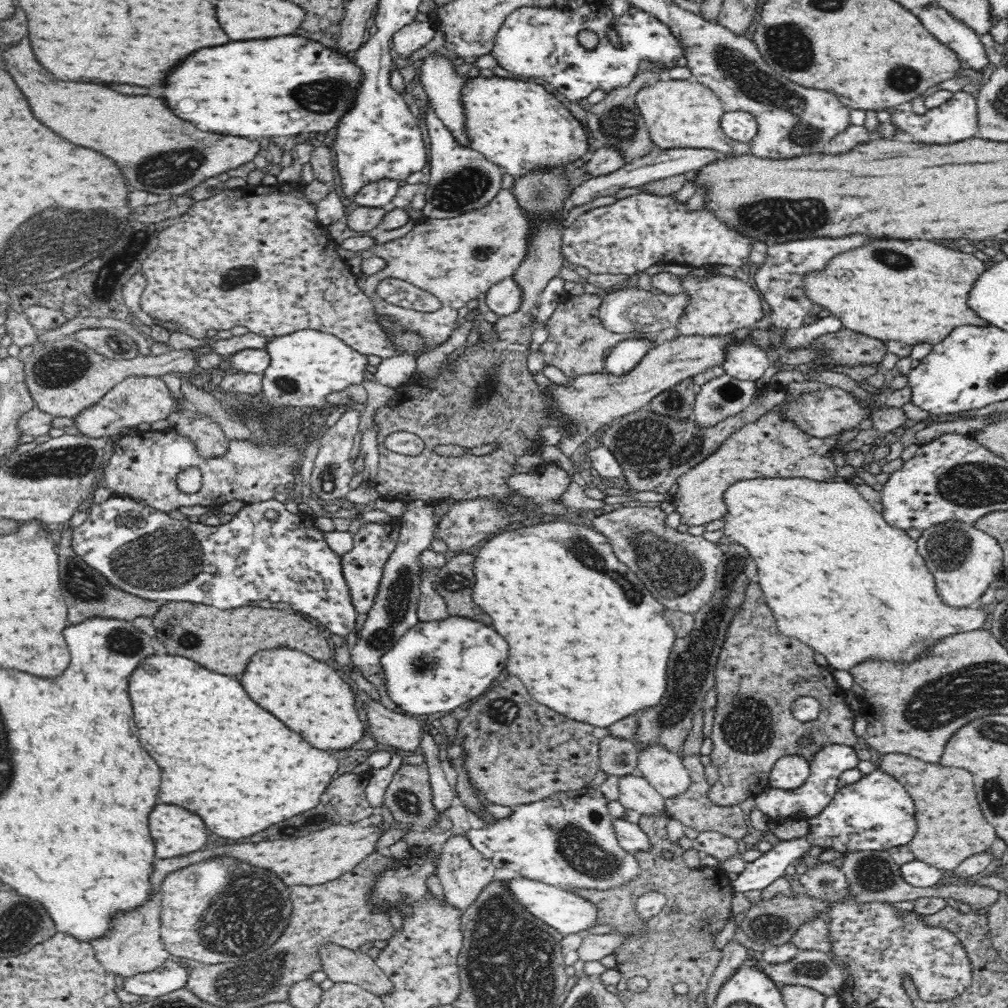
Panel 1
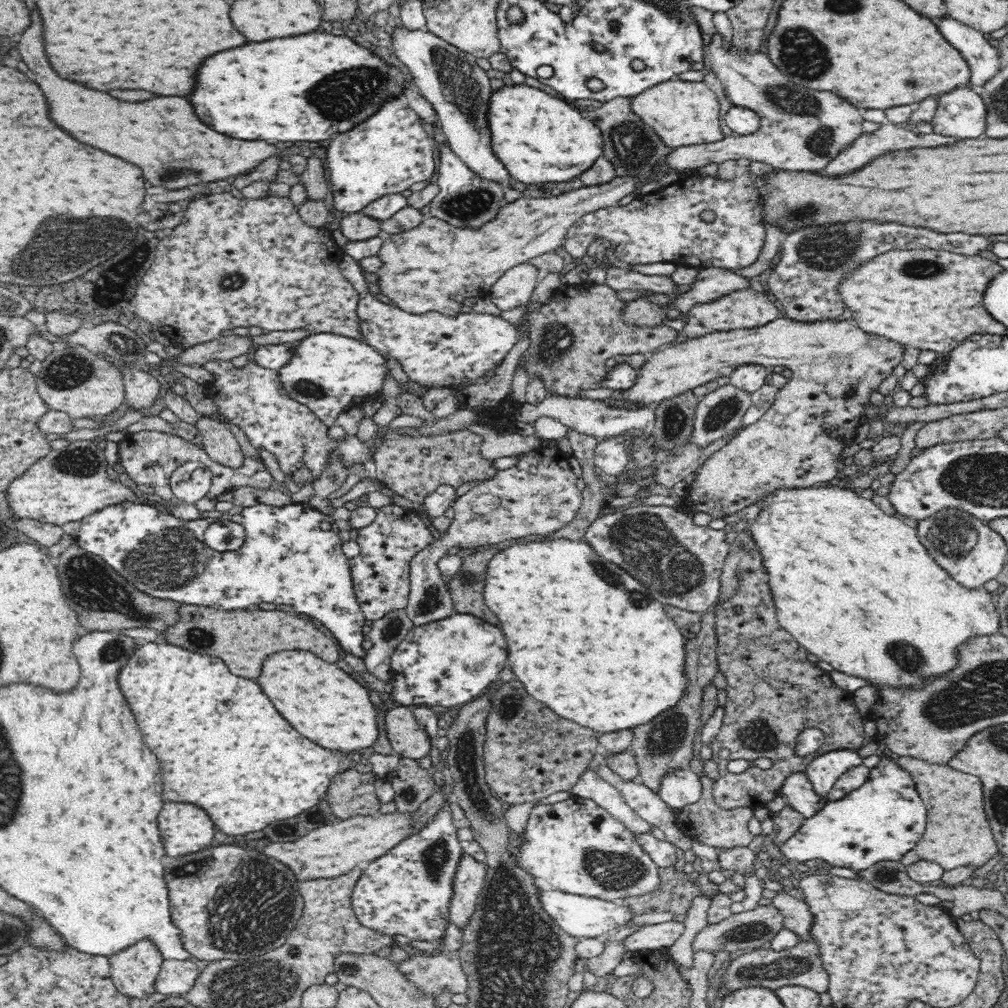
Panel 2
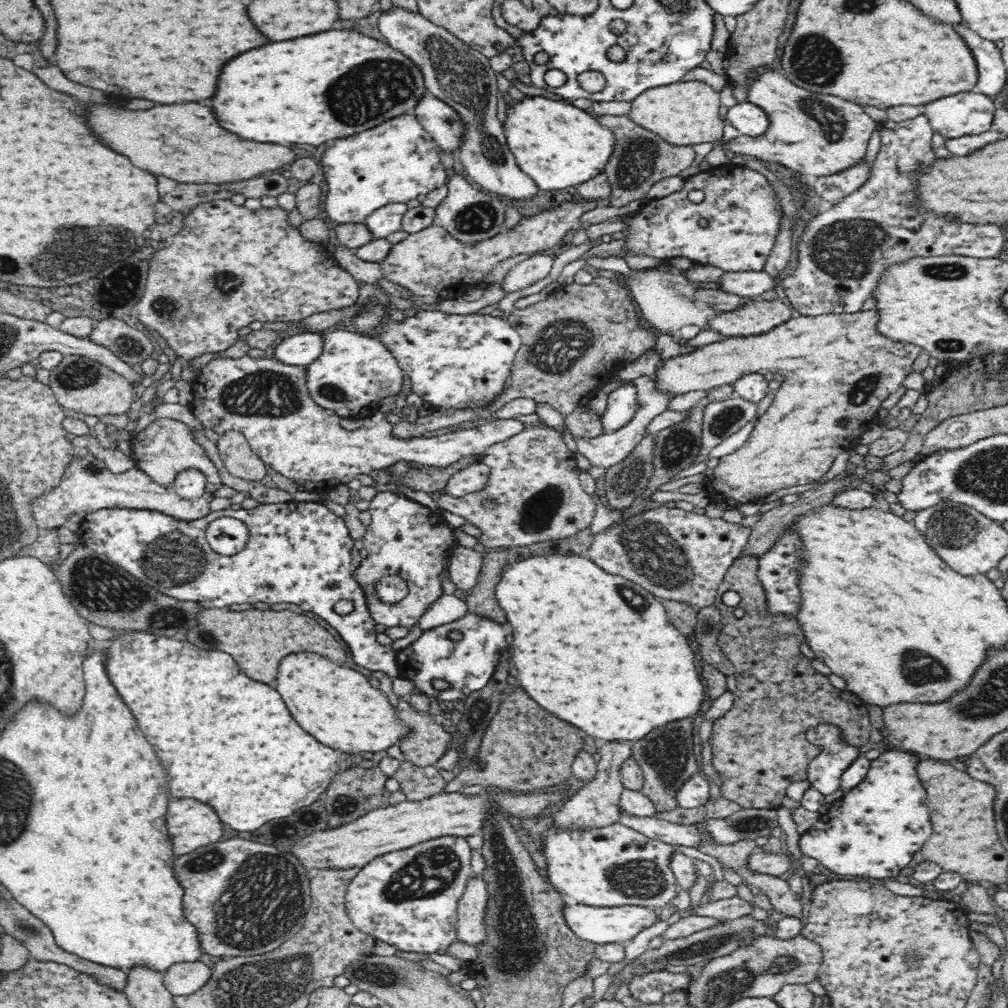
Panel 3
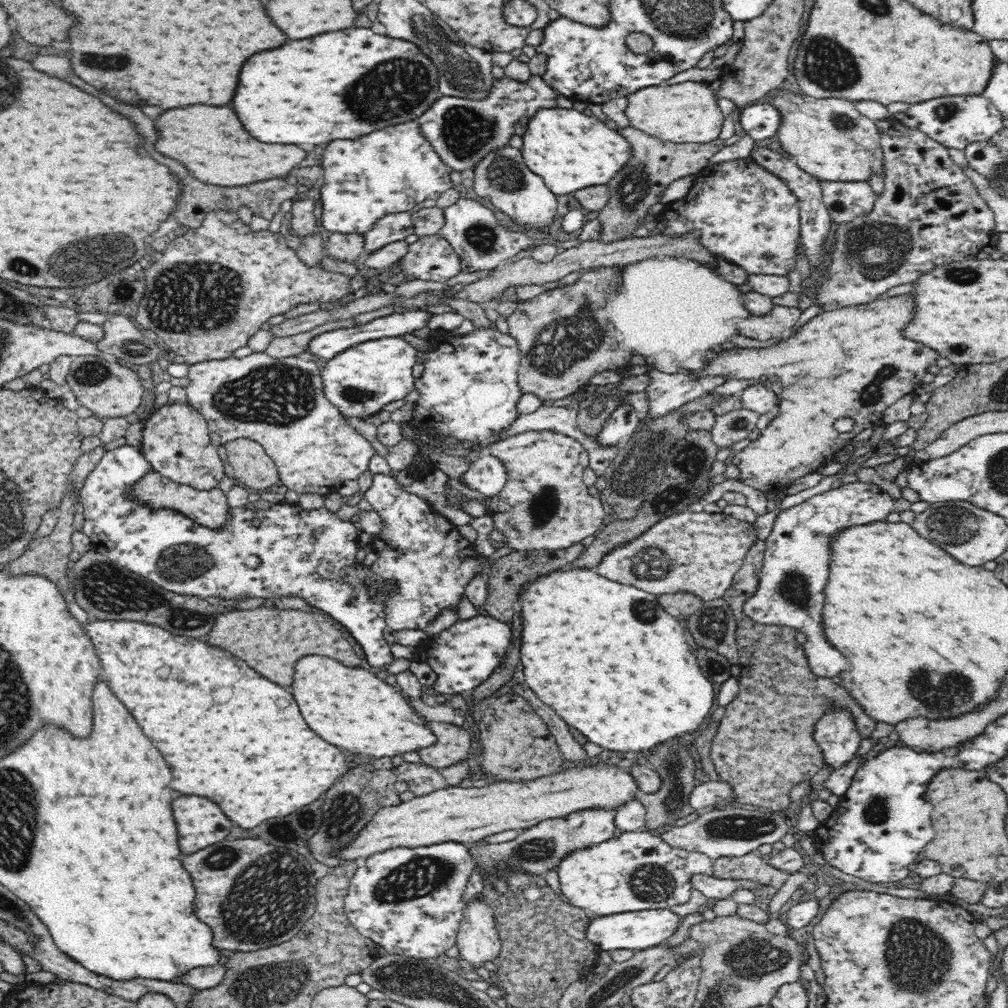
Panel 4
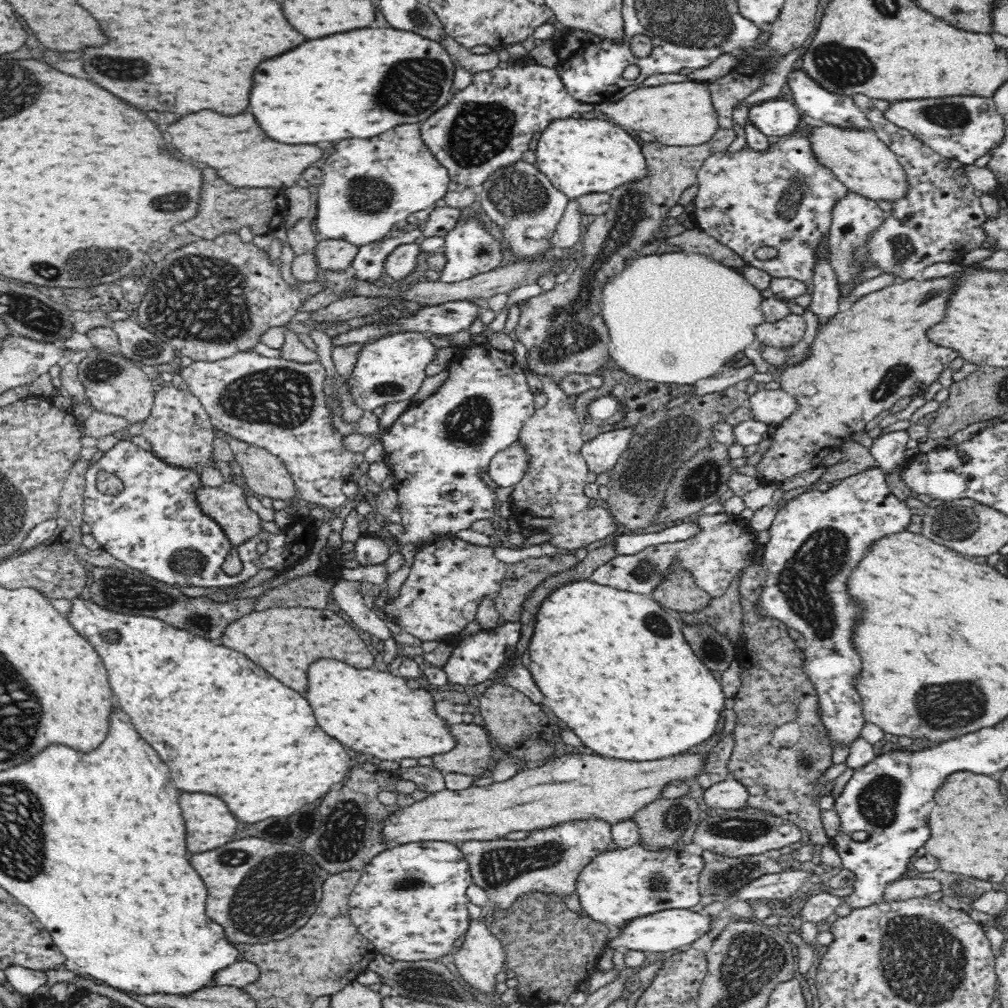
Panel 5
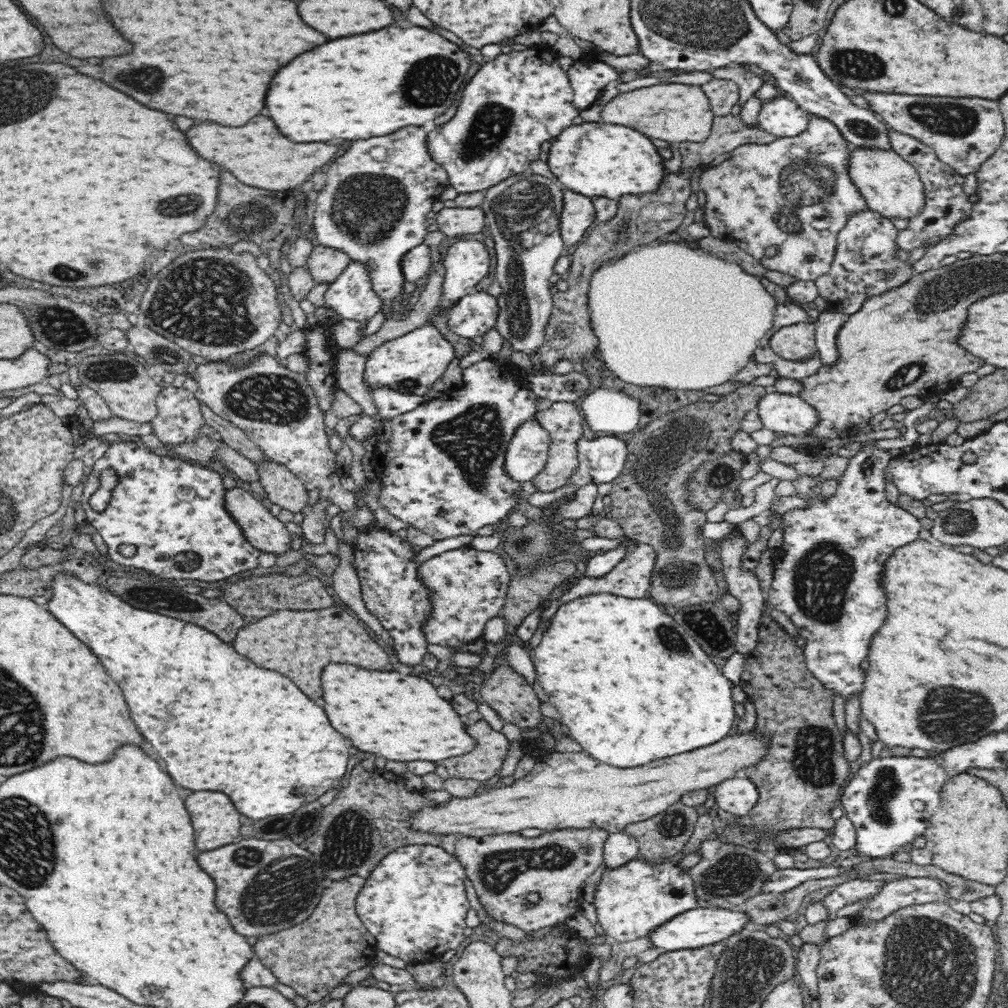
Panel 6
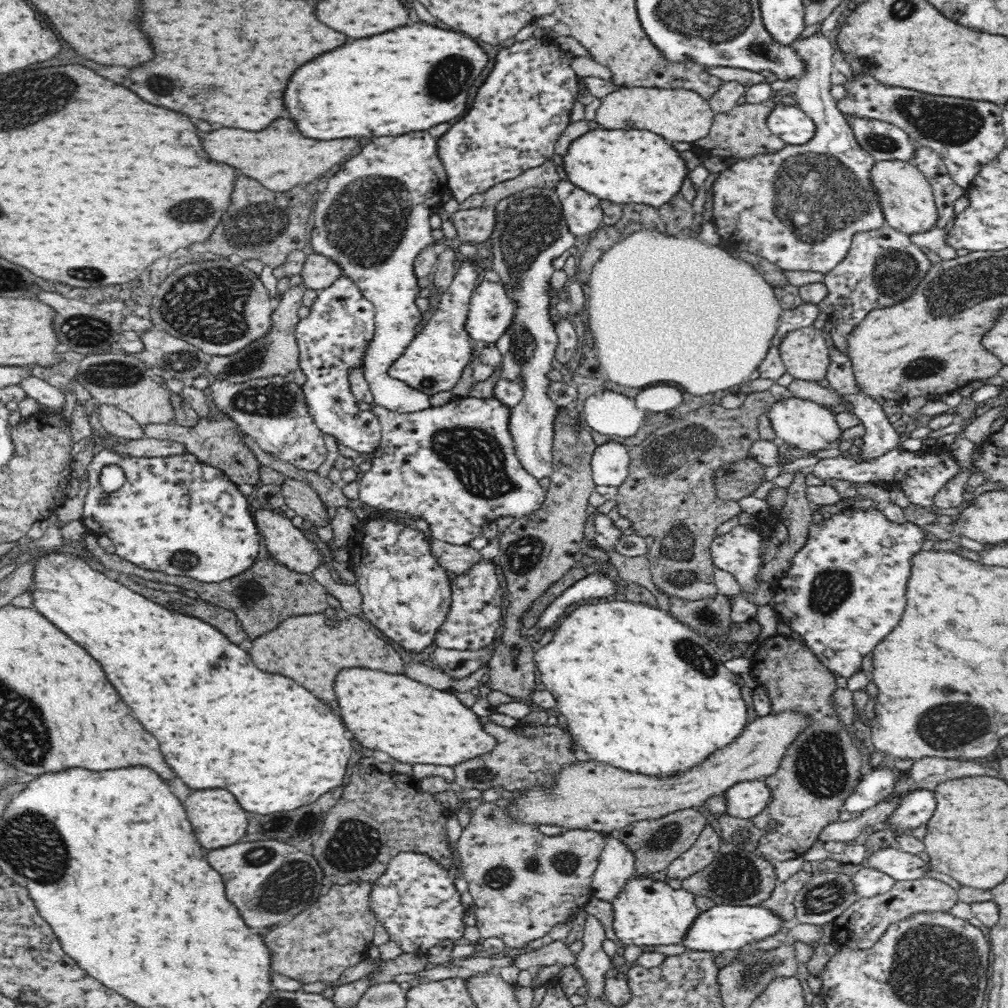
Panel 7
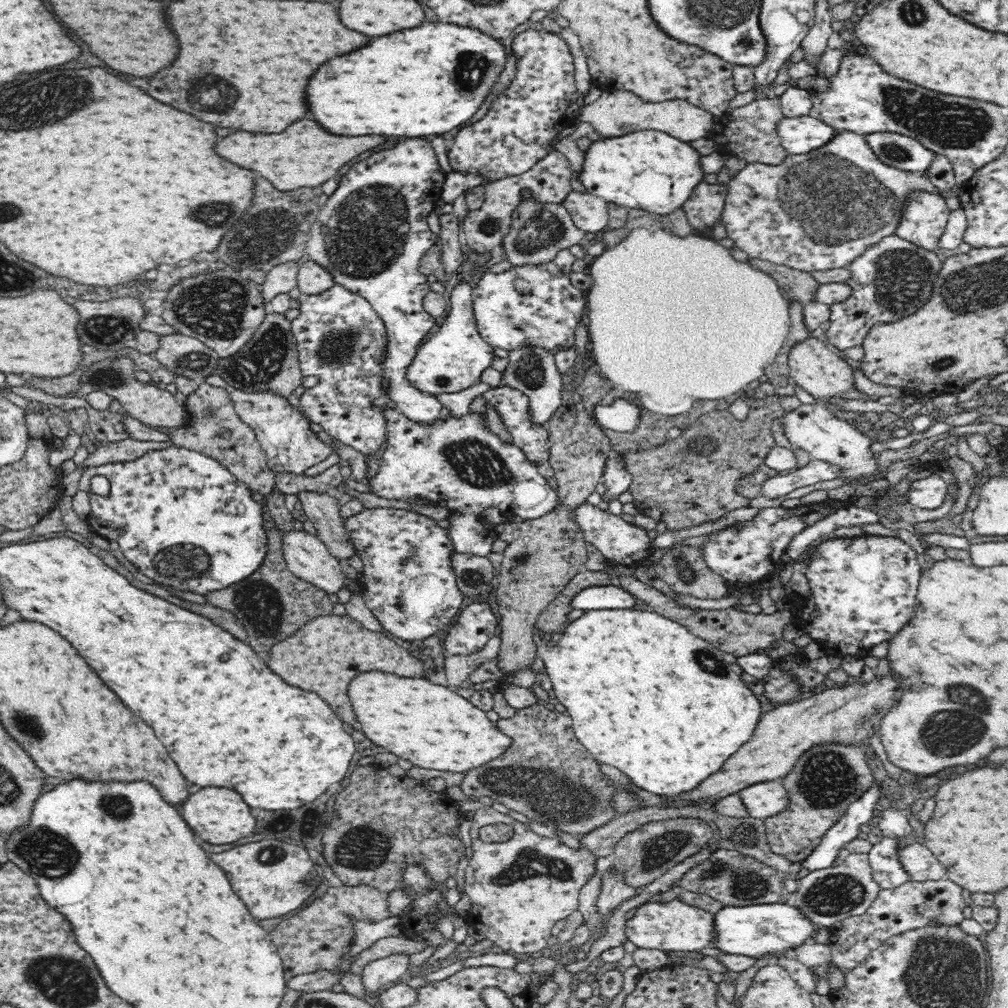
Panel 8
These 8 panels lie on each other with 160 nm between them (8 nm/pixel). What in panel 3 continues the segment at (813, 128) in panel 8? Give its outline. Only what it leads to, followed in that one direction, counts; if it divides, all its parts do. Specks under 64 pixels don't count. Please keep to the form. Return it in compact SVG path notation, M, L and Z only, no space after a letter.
M748 101L739 102L724 112L727 116L726 122L730 122L740 132L740 136L761 136L769 125L768 115L762 107Z

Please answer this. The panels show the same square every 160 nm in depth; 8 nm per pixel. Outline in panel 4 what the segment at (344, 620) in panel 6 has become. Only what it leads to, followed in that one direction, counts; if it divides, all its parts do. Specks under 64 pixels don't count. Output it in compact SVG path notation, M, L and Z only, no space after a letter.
M258 608L258 610L235 610L226 612L226 614L220 614L220 616L216 617L216 624L214 624L214 628L212 628L212 632L208 634L204 638L200 638L198 640L202 640L204 642L208 642L208 644L212 644L212 646L220 646L220 648L224 648L224 650L228 650L228 652L232 652L232 654L236 654L240 660L244 660L250 668L254 668L256 672L260 672L262 676L266 676L270 682L276 682L276 684L282 684L282 686L288 686L290 684L290 680L292 680L292 674L294 674L294 664L296 664L296 660L298 658L302 658L302 656L308 656L308 654L322 654L322 656L330 656L330 658L334 658L334 660L338 660L338 662L342 662L342 664L350 664L350 668L354 668L354 664L360 664L360 658L356 656L356 652L352 650L352 646L350 646L350 642L344 638L338 638L338 636L334 636L334 632L336 632L336 628L334 626L330 626L328 622L326 622L326 618L316 618L312 612L302 612L298 610L270 610L270 608Z

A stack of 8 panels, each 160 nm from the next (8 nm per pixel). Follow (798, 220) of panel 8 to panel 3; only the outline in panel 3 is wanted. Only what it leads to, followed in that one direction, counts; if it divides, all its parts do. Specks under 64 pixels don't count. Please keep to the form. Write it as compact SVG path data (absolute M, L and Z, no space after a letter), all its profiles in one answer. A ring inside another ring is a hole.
M732 164L710 167L704 172L686 178L680 191L660 200L650 199L650 202L642 205L634 214L626 215L623 219L627 226L624 247L627 252L636 256L643 254L664 261L682 256L699 265L720 268L724 273L760 272L764 270L767 256L776 242L783 216L784 212L774 189L762 174ZM692 190L704 192L704 200L700 204L688 200L688 193ZM700 220L708 220L708 224L702 226Z

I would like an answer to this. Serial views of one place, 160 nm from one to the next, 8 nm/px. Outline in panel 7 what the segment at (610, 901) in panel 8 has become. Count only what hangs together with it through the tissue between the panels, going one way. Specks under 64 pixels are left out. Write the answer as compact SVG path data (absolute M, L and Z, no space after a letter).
M616 836L606 837L605 845L599 856L599 863L595 870L592 882L593 896L602 901L612 903L622 892L625 882L636 875L634 853L628 849Z

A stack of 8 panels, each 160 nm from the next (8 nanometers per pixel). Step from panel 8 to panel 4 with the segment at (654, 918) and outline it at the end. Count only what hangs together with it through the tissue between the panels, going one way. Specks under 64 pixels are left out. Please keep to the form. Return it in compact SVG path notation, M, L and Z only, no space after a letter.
M648 830L638 831L626 831L621 832L618 837L610 837L608 840L600 841L598 844L593 844L589 847L576 849L570 851L565 857L559 860L556 868L560 881L560 888L563 893L563 898L572 906L578 907L588 911L592 916L606 916L611 914L618 914L621 912L643 911L643 910L658 910L669 909L670 906L676 906L676 904L684 904L691 900L691 892L694 887L690 884L692 875L695 874L707 874L712 873L713 860L708 858L704 853L690 852L682 850L680 848L672 848L666 842L661 840L654 832Z

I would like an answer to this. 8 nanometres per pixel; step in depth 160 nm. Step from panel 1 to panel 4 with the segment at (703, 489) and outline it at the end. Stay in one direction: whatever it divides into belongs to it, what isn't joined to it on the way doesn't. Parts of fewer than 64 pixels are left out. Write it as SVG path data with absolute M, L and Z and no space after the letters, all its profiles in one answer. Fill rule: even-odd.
M908 293L905 295L895 297L882 297L876 298L868 304L858 304L858 306L844 306L844 308L834 309L831 311L824 311L816 316L813 316L808 322L805 322L795 334L791 334L778 344L772 344L766 348L741 348L735 347L733 349L718 350L714 352L714 356L708 362L704 363L703 368L695 371L690 371L688 374L696 377L700 376L723 376L730 380L750 380L750 379L766 379L775 380L782 387L781 400L779 402L778 416L772 420L770 425L760 431L760 437L756 440L750 441L746 448L743 448L740 452L737 452L732 458L731 463L740 470L740 476L738 480L743 481L745 485L751 486L758 490L770 490L770 488L778 488L776 484L790 484L796 478L802 478L806 474L812 474L816 472L820 466L823 466L826 462L833 459L833 457L839 454L849 442L860 434L862 430L866 428L875 428L882 422L882 415L886 408L889 408L891 404L894 404L897 400L900 400L905 394L913 393L917 388L921 387L924 383L924 375L927 373L926 368L930 364L936 364L935 360L940 358L938 352L933 348L926 348L924 343L916 344L912 340L908 340L902 336L903 328L912 320L912 312L914 312L914 304L912 304L913 294ZM840 418L850 418L855 420L855 426L852 431L847 433L840 433L834 429L834 421Z

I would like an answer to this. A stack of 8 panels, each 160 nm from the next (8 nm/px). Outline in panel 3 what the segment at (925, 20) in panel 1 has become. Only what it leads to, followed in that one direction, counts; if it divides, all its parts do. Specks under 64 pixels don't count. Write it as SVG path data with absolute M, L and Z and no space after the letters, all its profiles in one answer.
M963 23L952 25L952 28L966 41L973 52L978 73L973 91L989 97L1000 93L1007 79L1001 50L996 47L994 41L982 38Z

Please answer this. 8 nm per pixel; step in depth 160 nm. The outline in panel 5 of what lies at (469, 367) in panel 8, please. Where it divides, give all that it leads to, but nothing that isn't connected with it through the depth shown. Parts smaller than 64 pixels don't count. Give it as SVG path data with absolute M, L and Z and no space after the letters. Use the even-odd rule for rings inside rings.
M483 215L460 217L454 228L445 234L445 243L441 251L446 255L446 265L441 271L439 281L460 282L500 267L502 258L504 258L504 246L492 234L488 233L484 223ZM400 332L400 334L390 334L382 339L376 339L364 345L358 353L354 370L347 376L345 384L349 386L353 402L364 411L363 416L358 420L356 432L373 438L364 452L368 464L384 461L383 445L377 442L378 432L373 411L390 402L411 399L418 392L424 379L428 377L424 369L433 360L437 349L430 343L427 334Z

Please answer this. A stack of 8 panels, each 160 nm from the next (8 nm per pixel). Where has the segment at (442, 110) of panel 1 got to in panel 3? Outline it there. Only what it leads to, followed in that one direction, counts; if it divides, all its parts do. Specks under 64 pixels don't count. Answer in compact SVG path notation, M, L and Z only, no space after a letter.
M394 5L388 12L382 12L377 25L384 42L410 58L421 70L427 92L453 108L463 120L460 159L466 174L486 192L514 201L532 200L537 195L538 185L518 167L515 156L508 149L503 125L496 117L498 80L488 63L489 58L468 47L445 28L432 24L419 12Z

